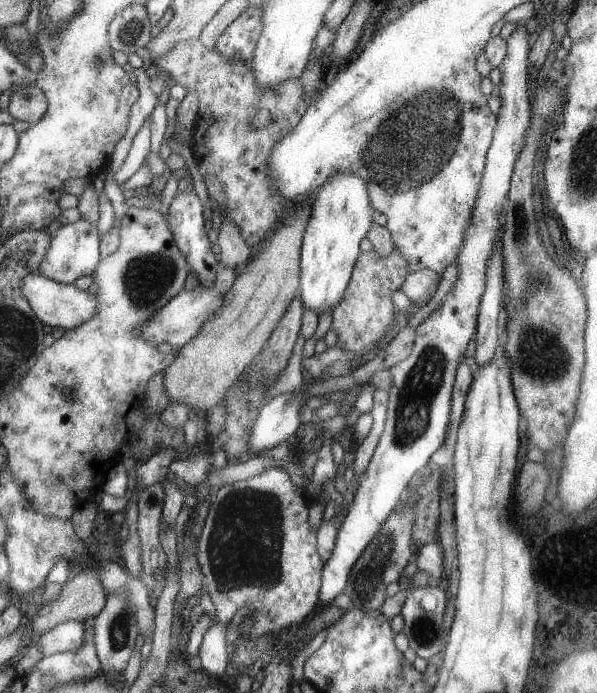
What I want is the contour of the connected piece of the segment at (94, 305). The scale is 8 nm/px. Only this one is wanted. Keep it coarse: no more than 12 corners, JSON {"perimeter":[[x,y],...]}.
{"perimeter":[[40,273],[21,290],[42,323],[76,329],[97,314],[97,294]]}

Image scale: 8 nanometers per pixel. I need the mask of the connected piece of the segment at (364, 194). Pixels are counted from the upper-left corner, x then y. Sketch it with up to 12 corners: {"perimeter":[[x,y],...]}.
{"perimeter":[[354,172],[322,184],[301,248],[300,300],[341,302],[372,228]]}

